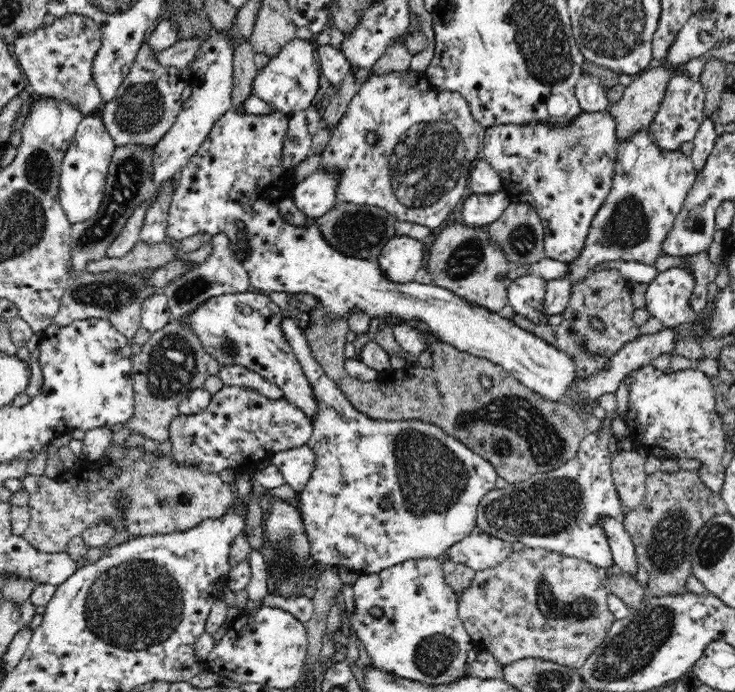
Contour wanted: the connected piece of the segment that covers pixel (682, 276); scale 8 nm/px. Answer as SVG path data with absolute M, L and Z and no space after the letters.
M686 266L660 271L648 284L645 307L665 328L694 323L697 312L692 309L692 292L696 288L694 273Z

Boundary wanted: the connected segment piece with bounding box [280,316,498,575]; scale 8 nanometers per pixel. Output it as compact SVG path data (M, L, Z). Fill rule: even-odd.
M288 316L282 317L280 327L293 350L294 357L301 364L304 375L308 378L312 389L315 391L315 398L319 402L319 413L314 418L313 436L308 444L309 448L316 453L316 466L314 466L314 472L312 472L308 484L300 492L300 515L305 524L305 531L310 541L310 552L313 558L334 568L348 568L359 575L374 574L379 570L390 568L408 559L442 556L446 550L449 550L450 546L454 546L454 544L466 538L477 526L477 508L481 498L496 486L495 479L498 478L498 475L495 473L495 468L485 458L482 458L482 455L476 454L468 449L464 443L458 442L457 439L446 435L439 427L428 422L414 419L383 421L382 419L370 418L354 409L354 406L347 400L340 388L330 378L327 378L327 375L320 367L320 363L313 357L306 335L294 319Z

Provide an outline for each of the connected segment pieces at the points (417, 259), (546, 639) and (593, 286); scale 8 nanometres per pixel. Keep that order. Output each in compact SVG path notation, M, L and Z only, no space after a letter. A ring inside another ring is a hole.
M397 234L390 238L390 242L386 242L376 261L381 273L390 282L406 284L414 280L420 268L424 268L422 260L422 241Z
M528 548L522 551L513 552L504 562L487 568L475 571L471 583L461 592L459 592L458 616L466 629L467 634L472 639L476 651L490 652L501 665L509 665L517 660L524 658L538 658L553 662L558 666L566 668L579 669L598 648L598 645L606 638L610 627L615 621L615 616L608 606L609 589L603 578L604 572L599 567L584 559L571 556L564 556L557 552L550 552L542 548ZM480 582L485 582L485 587L480 587Z
M618 269L596 270L586 280L572 286L571 296L562 313L562 322L555 333L555 346L569 354L576 366L577 377L590 379L608 367L608 363L622 350L622 346L638 340L643 333L632 314L636 310L632 302L630 282ZM592 320L598 320L602 328L595 328Z

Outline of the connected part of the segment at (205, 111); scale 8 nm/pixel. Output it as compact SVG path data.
M212 30L212 36L202 44L194 62L184 70L185 79L190 85L191 95L183 102L176 122L154 146L154 184L177 175L196 154L198 147L210 134L214 123L226 112L232 110L233 89L233 44L236 40L224 39Z

